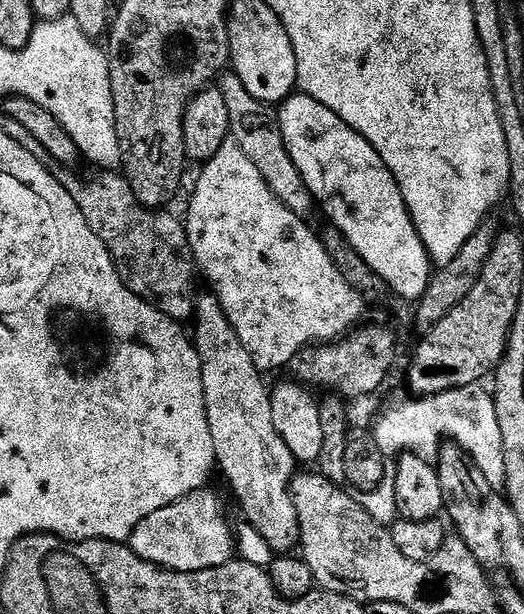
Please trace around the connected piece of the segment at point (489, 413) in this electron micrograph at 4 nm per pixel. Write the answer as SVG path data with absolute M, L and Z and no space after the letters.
M486 386L458 387L448 391L436 391L422 397L410 397L404 403L387 407L375 419L373 434L384 457L398 457L404 453L420 455L434 460L444 441L456 443L485 475L489 485L503 489L505 477L505 453L501 441L501 424L497 422L495 397Z

